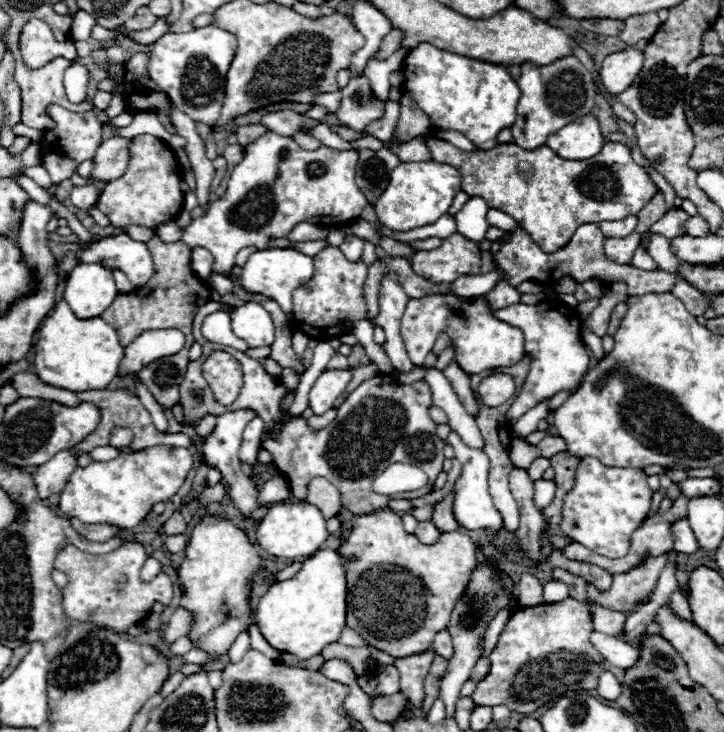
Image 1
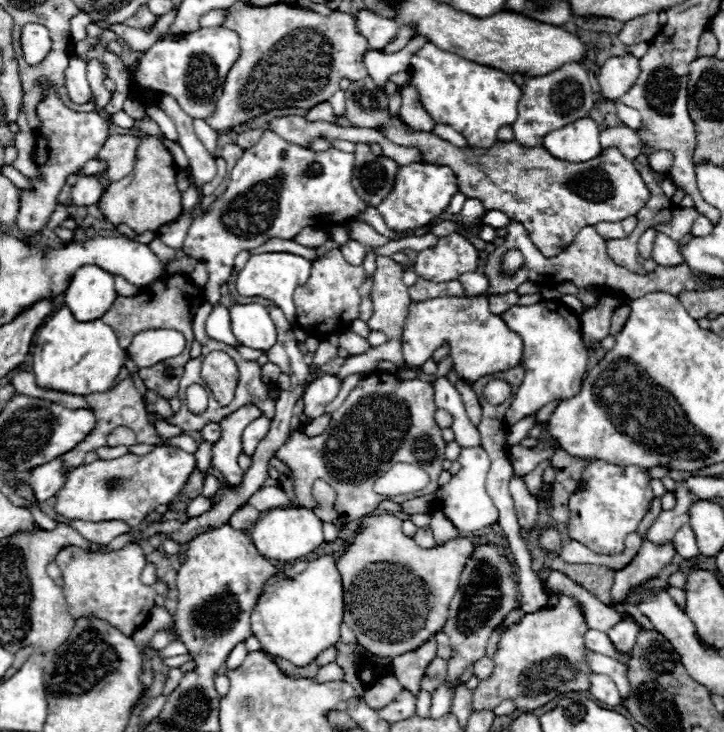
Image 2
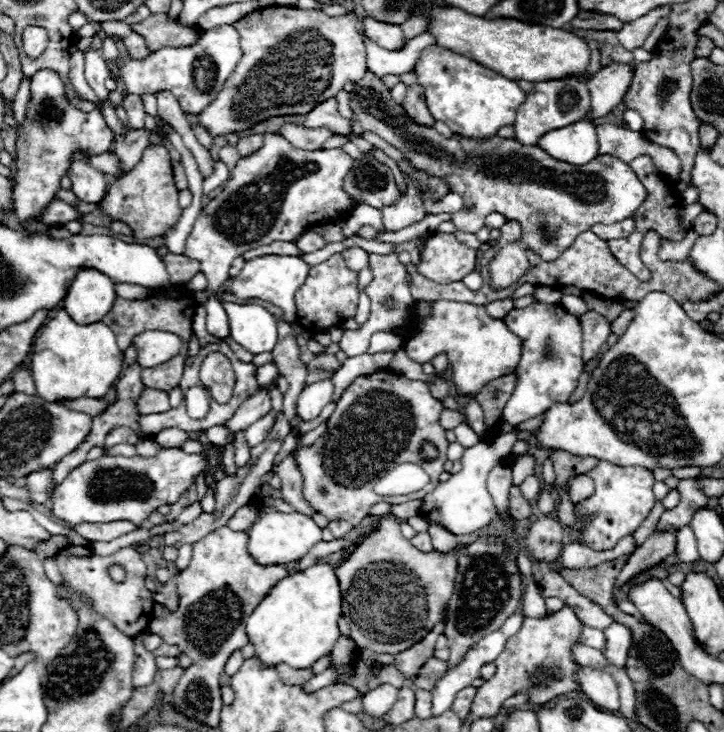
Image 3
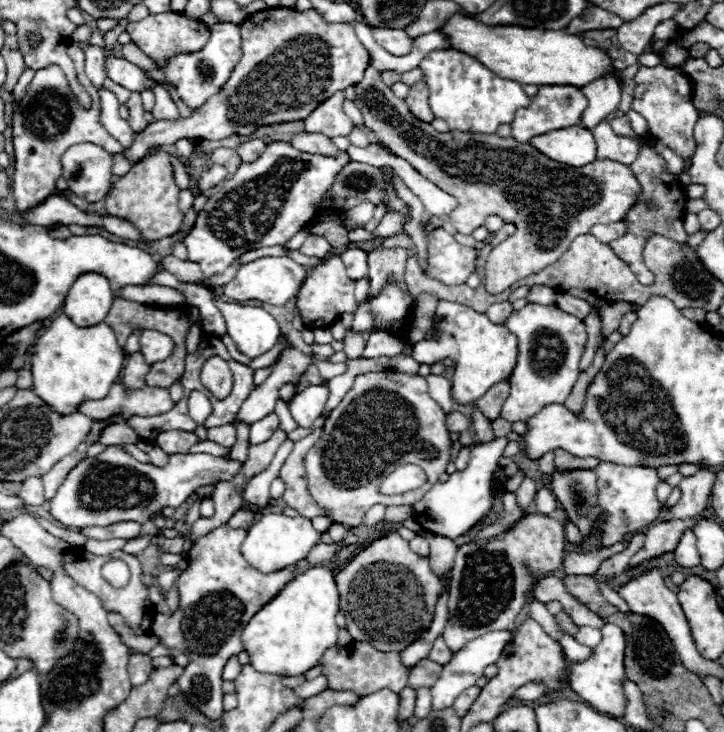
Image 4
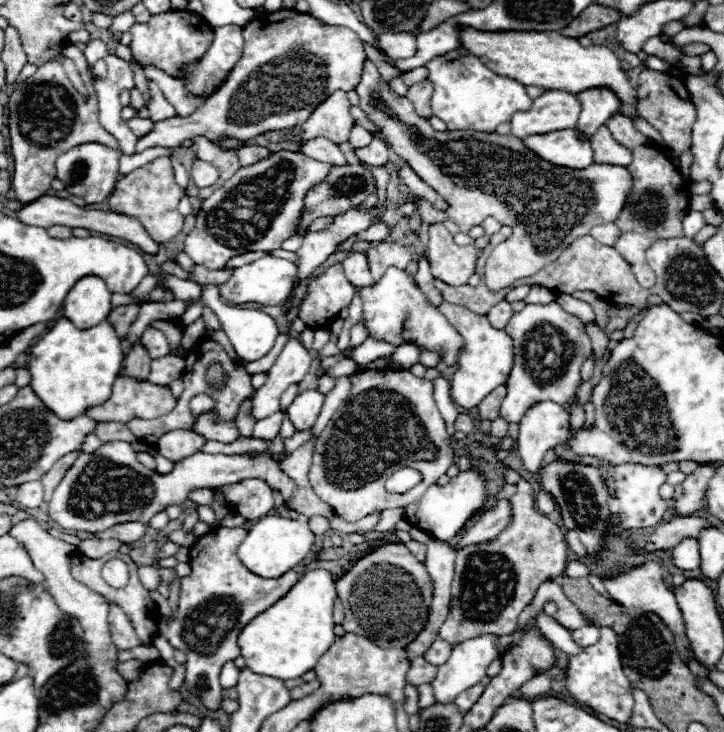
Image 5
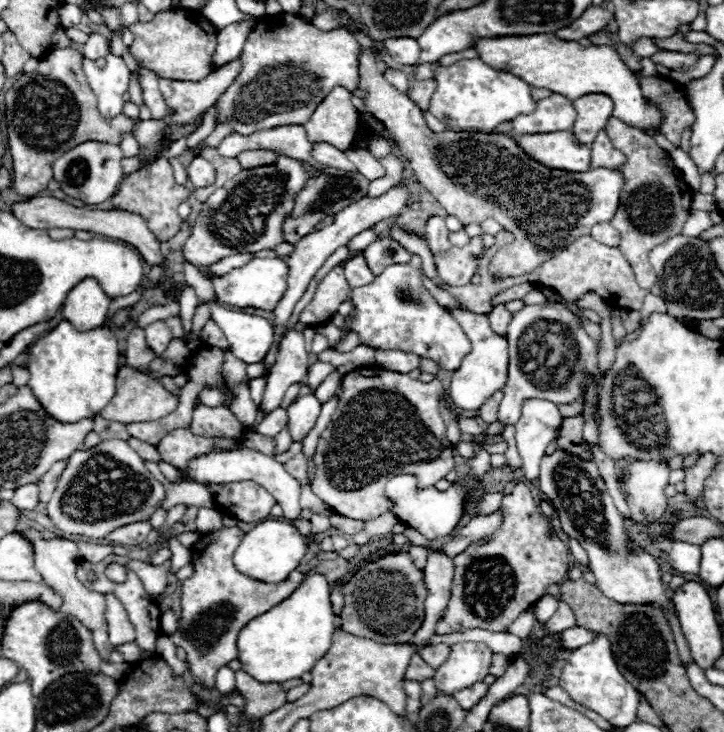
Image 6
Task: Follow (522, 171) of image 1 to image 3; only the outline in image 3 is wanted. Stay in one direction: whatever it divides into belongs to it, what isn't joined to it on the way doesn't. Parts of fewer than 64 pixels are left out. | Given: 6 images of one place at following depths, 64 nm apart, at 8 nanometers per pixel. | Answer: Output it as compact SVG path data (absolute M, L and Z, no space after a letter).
M372 72L356 82L348 96L350 108L356 114L354 122L358 126L380 134L386 142L398 150L404 150L412 166L424 168L432 174L444 174L452 186L452 192L464 196L464 208L452 214L456 230L478 232L484 226L484 218L492 212L500 212L508 220L520 222L524 230L522 242L514 244L512 260L490 262L494 288L514 284L528 270L530 262L526 258L526 246L548 262L556 260L580 232L590 230L590 226L600 222L620 222L634 216L648 196L630 164L610 154L596 156L584 166L572 166L568 162L556 162L556 158L544 154L538 146L520 146L516 140L504 140L498 136L482 142L460 134L454 138L444 138L434 128L412 122L404 114L404 108L392 100L384 82Z

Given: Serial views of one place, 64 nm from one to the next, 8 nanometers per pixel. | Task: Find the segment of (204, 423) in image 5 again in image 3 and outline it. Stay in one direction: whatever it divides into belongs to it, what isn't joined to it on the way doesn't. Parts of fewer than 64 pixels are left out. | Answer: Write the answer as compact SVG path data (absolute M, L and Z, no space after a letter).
M212 426L208 430L204 430L206 438L214 444L214 446L222 446L228 440L228 430L224 430L224 426Z

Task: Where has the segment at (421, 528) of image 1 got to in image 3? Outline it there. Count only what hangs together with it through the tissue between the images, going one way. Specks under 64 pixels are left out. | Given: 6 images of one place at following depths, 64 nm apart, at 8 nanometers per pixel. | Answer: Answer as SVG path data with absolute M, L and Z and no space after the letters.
M418 532L412 540L410 540L418 550L432 550L432 540L430 540L430 534L428 532Z

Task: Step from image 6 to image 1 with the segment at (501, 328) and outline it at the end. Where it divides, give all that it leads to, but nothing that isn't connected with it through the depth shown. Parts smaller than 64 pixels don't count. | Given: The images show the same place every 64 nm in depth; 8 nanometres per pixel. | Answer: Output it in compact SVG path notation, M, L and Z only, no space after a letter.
M500 280L488 294L486 300L490 302L492 308L504 308L508 304L518 304L520 302L520 292L510 286L506 280Z

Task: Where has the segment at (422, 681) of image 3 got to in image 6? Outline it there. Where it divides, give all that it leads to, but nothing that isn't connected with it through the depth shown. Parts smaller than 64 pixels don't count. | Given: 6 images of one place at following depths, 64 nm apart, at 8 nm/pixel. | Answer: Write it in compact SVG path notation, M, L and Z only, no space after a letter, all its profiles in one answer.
M418 654L412 656L410 660L410 666L406 670L406 680L416 680L416 682L422 682L426 678L434 678L434 668L430 668Z

